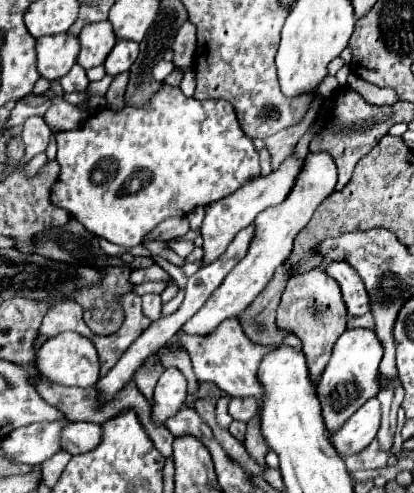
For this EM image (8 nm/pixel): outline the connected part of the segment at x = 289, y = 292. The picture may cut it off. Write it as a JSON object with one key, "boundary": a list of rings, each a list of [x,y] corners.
{"boundary":[[[316,267],[308,273],[298,273],[288,279],[276,321],[282,329],[290,329],[302,339],[302,351],[308,359],[308,371],[312,377],[318,377],[330,359],[336,339],[346,331],[346,317],[348,311],[342,301],[338,283],[332,277],[328,277],[320,267]]]}

